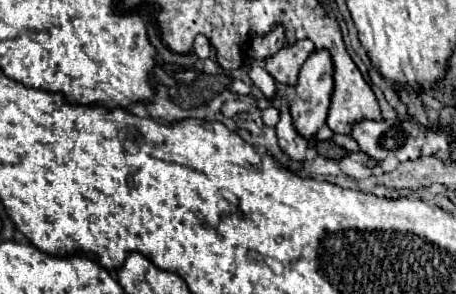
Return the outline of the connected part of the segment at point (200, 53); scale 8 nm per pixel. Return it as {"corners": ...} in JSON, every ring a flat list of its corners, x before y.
{"corners":[[197,35,197,37,195,37,195,47,193,47,193,51,195,51,197,57,201,57,201,59,209,57,209,51,211,51,209,39,207,39,205,35]]}

